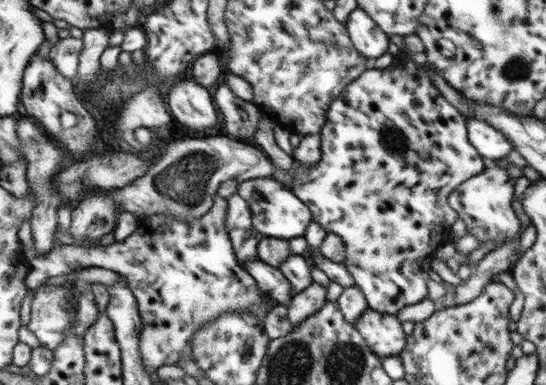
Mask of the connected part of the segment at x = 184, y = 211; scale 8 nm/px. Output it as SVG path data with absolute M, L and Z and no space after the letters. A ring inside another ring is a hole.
M218 133L200 138L173 139L161 158L132 183L108 192L119 213L130 211L139 218L162 213L178 221L198 219L210 211L211 199L222 183L230 179L242 183L274 174L274 165L260 147Z

